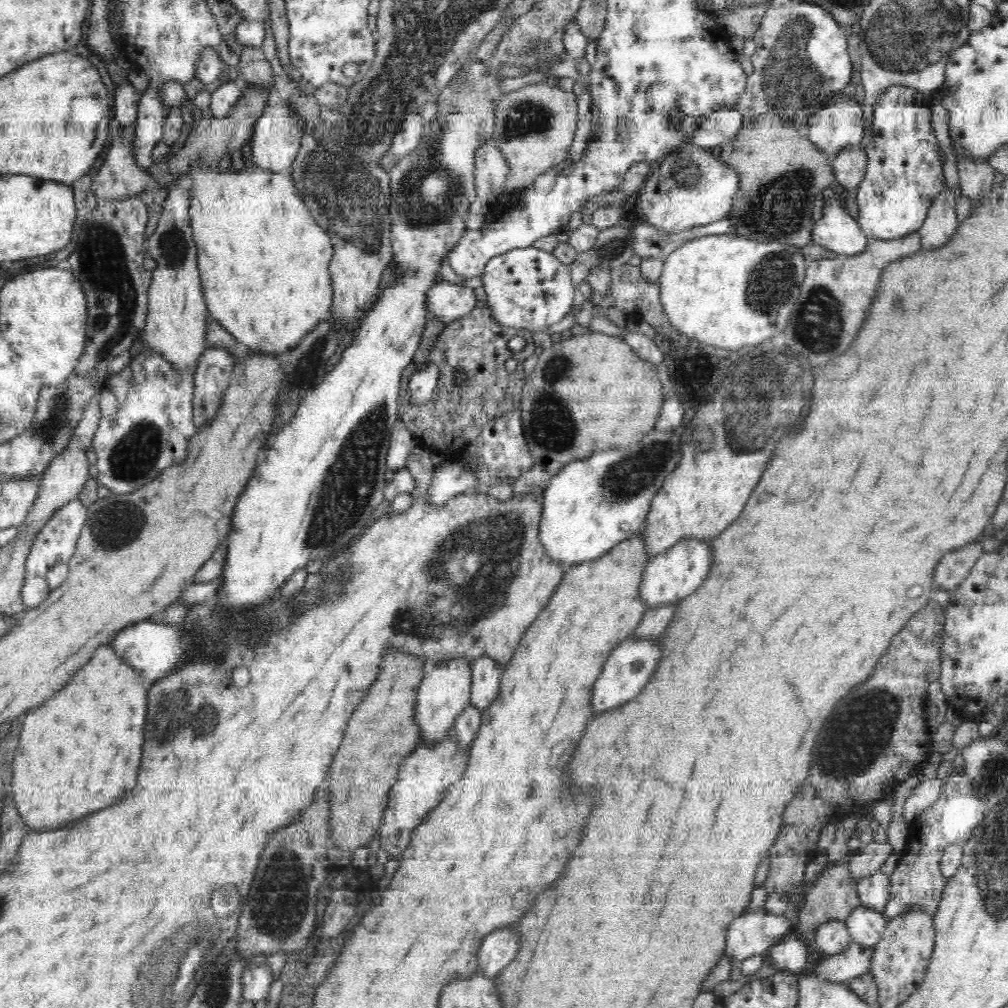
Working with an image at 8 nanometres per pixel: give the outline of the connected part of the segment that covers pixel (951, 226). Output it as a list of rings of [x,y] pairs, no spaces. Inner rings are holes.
[[[948,189],[943,190],[934,199],[932,206],[927,212],[923,226],[918,230],[922,248],[932,250],[946,244],[950,237],[957,231],[958,212],[956,212],[956,199],[958,192]]]

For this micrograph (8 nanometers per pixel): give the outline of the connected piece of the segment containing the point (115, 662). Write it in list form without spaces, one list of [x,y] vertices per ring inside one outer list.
[[[109,645],[98,646],[93,651],[88,662],[78,667],[74,674],[69,678],[68,686],[64,683],[58,690],[54,691],[49,698],[44,699],[42,704],[38,704],[36,708],[24,715],[18,724],[20,742],[17,745],[16,756],[13,761],[13,771],[11,784],[14,786],[14,802],[20,816],[24,818],[24,822],[28,824],[27,828],[34,828],[38,832],[44,830],[66,829],[72,822],[76,822],[78,818],[96,812],[98,808],[106,808],[116,804],[114,800],[118,800],[124,790],[132,790],[132,786],[136,786],[136,770],[140,768],[140,758],[142,758],[142,746],[144,746],[144,726],[146,726],[146,706],[148,706],[148,688],[151,683],[141,676],[140,672],[132,668],[128,663],[124,662],[116,651]]]

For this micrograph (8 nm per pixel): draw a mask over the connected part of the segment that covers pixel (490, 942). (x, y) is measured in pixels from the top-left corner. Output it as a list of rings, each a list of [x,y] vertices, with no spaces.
[[[508,928],[496,930],[484,938],[478,950],[479,972],[487,979],[495,980],[512,958],[516,958],[516,934]]]

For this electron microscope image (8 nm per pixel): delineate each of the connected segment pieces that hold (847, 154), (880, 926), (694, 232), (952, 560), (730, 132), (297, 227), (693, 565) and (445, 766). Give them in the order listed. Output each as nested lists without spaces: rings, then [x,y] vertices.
[[[860,146],[836,154],[832,162],[835,183],[848,190],[857,189],[867,171],[866,158],[866,151]]]
[[[854,907],[845,921],[851,941],[862,947],[874,947],[881,940],[888,918],[874,907]]]
[[[727,217],[720,219],[718,222],[712,222],[711,225],[696,226],[695,229],[668,234],[654,231],[654,229],[650,229],[648,225],[643,223],[638,224],[631,231],[630,237],[634,241],[632,245],[634,245],[636,256],[640,256],[642,259],[665,259],[677,247],[694,238],[710,236],[710,234],[728,234],[728,226],[732,226],[732,224],[728,224],[726,220]]]
[[[980,542],[968,543],[958,550],[947,552],[936,568],[933,590],[952,592],[972,572],[982,553],[984,550]]]
[[[735,108],[716,109],[700,122],[702,128],[698,128],[687,142],[707,149],[724,145],[737,133],[743,121],[743,114]]]
[[[267,167],[250,168],[238,172],[226,172],[220,174],[218,170],[210,168],[198,168],[192,174],[192,206],[189,206],[189,220],[193,229],[193,238],[197,244],[197,261],[204,293],[204,300],[208,310],[218,321],[223,329],[230,333],[235,340],[242,342],[244,346],[250,346],[253,350],[268,351],[268,353],[291,352],[318,323],[329,317],[329,307],[332,306],[333,290],[329,264],[333,257],[333,244],[326,231],[314,222],[310,216],[306,202],[296,189],[296,182],[290,180],[290,176],[276,174],[276,171]]]
[[[682,540],[663,553],[657,554],[658,556],[651,558],[644,569],[637,590],[637,596],[647,610],[676,604],[696,592],[709,573],[710,560],[712,560],[712,555],[709,554],[709,542],[710,540],[704,542]]]
[[[452,734],[436,746],[420,742],[400,766],[398,778],[392,784],[390,801],[385,808],[378,836],[380,845],[394,860],[400,860],[408,848],[412,830],[427,820],[428,815],[444,800],[449,786],[458,782],[466,770],[469,753],[457,746]]]

